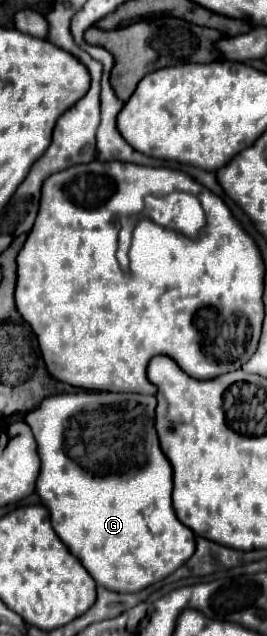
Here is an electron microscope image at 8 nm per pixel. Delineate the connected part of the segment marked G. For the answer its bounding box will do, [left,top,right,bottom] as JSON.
[26,392,196,592]

